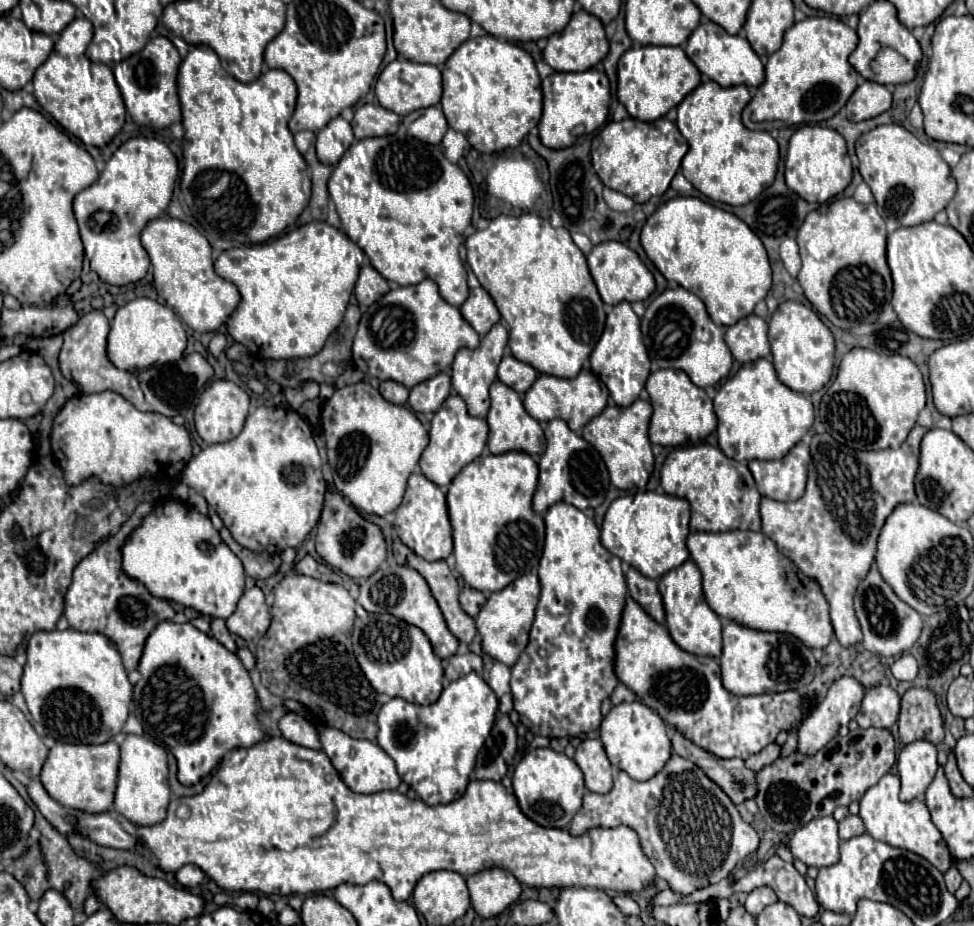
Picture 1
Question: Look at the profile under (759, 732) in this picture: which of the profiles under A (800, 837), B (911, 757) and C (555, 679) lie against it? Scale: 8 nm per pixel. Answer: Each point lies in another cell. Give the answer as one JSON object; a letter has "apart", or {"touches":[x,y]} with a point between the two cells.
{"A":"apart","B":"apart","C":{"touches":[616,640]}}

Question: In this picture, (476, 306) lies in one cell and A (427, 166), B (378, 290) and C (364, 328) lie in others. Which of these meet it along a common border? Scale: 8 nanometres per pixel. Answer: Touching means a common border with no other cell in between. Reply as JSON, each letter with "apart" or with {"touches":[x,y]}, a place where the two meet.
{"A":{"touches":[465,299]},"B":"apart","C":{"touches":[469,322]}}

